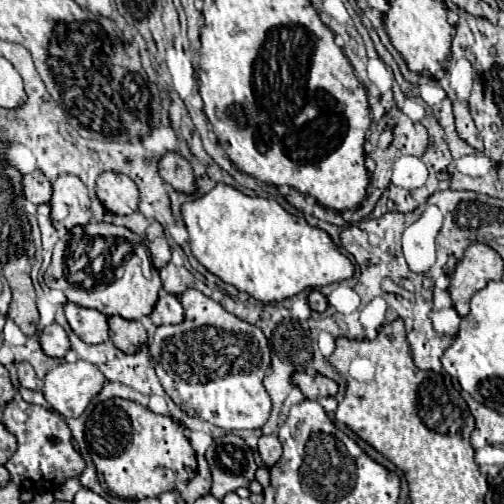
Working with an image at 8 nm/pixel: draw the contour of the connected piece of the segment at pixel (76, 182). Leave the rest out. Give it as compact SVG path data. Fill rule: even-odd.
M62 174L52 182L50 218L56 228L72 230L74 226L84 226L92 220L88 190L78 176Z

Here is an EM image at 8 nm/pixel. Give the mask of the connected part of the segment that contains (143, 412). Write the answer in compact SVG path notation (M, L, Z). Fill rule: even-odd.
M110 398L94 406L86 420L86 444L94 454L96 470L104 476L110 492L126 500L156 498L164 492L176 490L196 474L196 452L180 424L170 416L150 412L130 400Z

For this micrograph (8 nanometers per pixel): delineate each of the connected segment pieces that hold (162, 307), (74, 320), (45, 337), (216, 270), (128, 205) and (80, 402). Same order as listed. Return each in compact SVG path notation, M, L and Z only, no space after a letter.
M160 290L158 294L158 302L150 314L150 320L152 324L160 326L160 324L180 324L184 320L184 310L180 306L180 300L178 296L174 294L168 294L164 290Z
M66 302L64 314L70 328L82 342L86 344L108 342L108 318L98 310L90 310L90 308L82 308L72 302Z
M50 324L40 332L40 346L46 356L62 358L70 350L70 340L60 324Z
M216 184L208 194L182 204L182 218L190 234L190 250L194 258L222 282L236 286L260 302L280 302L296 296L306 288L320 288L332 282L346 280L354 274L350 260L338 252L330 236L318 228L308 226L304 218L286 212L276 200L246 196L228 184Z
M104 172L96 180L96 194L104 208L112 214L126 216L138 208L138 188L136 184L116 172Z
M62 362L44 378L44 398L66 420L78 418L102 390L106 376L90 362Z

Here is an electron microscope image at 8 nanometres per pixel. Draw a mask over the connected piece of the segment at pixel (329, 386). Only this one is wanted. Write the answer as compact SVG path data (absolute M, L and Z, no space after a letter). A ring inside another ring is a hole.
M296 372L292 376L294 384L302 390L302 394L310 400L322 398L322 396L336 396L338 384L322 374L306 374L306 372Z

